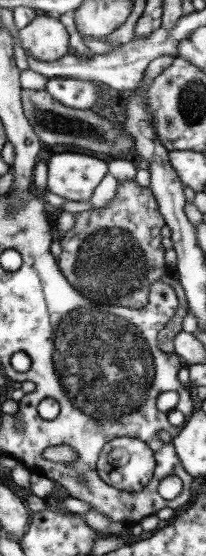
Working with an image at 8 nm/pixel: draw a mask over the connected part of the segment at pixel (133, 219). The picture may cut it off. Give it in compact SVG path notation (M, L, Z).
M121 182L117 196L105 208L97 212L81 212L75 214L75 228L65 234L61 240L63 254L59 256L59 264L69 282L89 300L109 304L109 306L127 306L141 310L151 302L153 284L159 280L167 280L169 268L165 262L165 248L161 230L167 226L165 214L161 212L161 204L157 194L151 188L141 186L139 182Z

